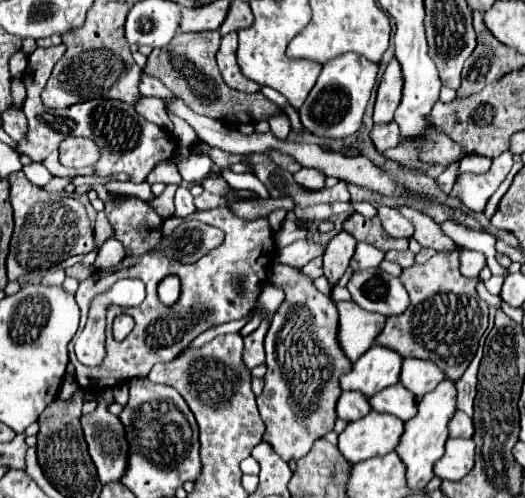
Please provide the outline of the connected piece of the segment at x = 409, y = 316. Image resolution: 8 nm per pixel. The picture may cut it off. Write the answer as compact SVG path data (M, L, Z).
M457 246L453 252L447 252L447 254L437 252L425 264L413 264L409 268L409 298L411 298L409 308L399 316L389 316L385 322L385 328L375 338L375 344L395 350L397 354L401 354L401 358L431 360L453 382L457 382L465 374L467 366L471 364L477 352L479 340L487 328L487 304L477 294L479 280L465 278L459 272L459 256L461 256L461 248Z

